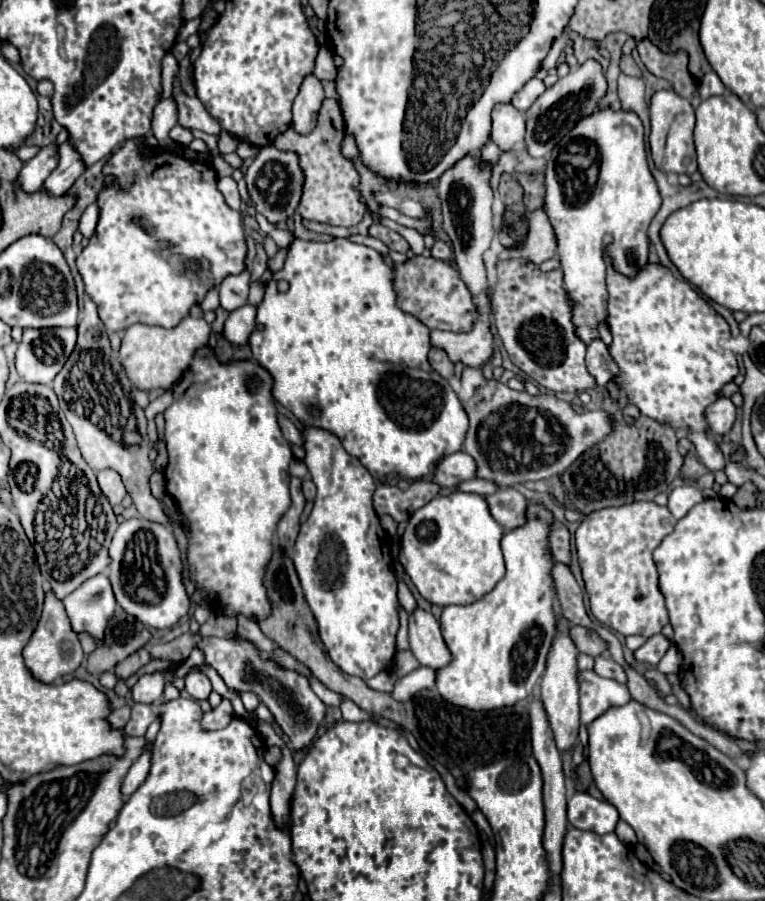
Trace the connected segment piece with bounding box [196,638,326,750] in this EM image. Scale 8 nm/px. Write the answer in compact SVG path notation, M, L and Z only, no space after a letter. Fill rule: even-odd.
M200 638L196 648L202 648L206 662L224 678L230 690L250 690L268 706L284 734L290 738L292 750L300 750L314 740L318 724L326 714L326 704L310 690L310 682L304 676L284 670L272 660L264 660L250 642L240 638Z

